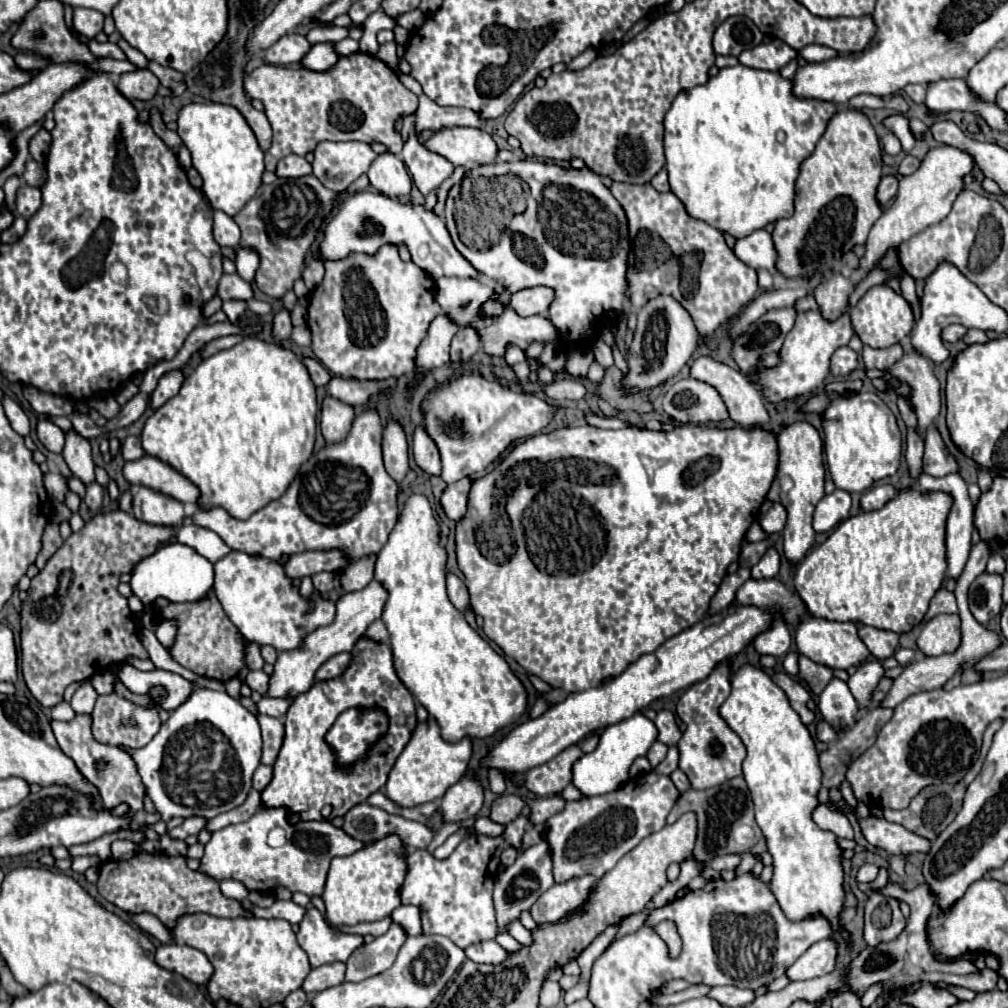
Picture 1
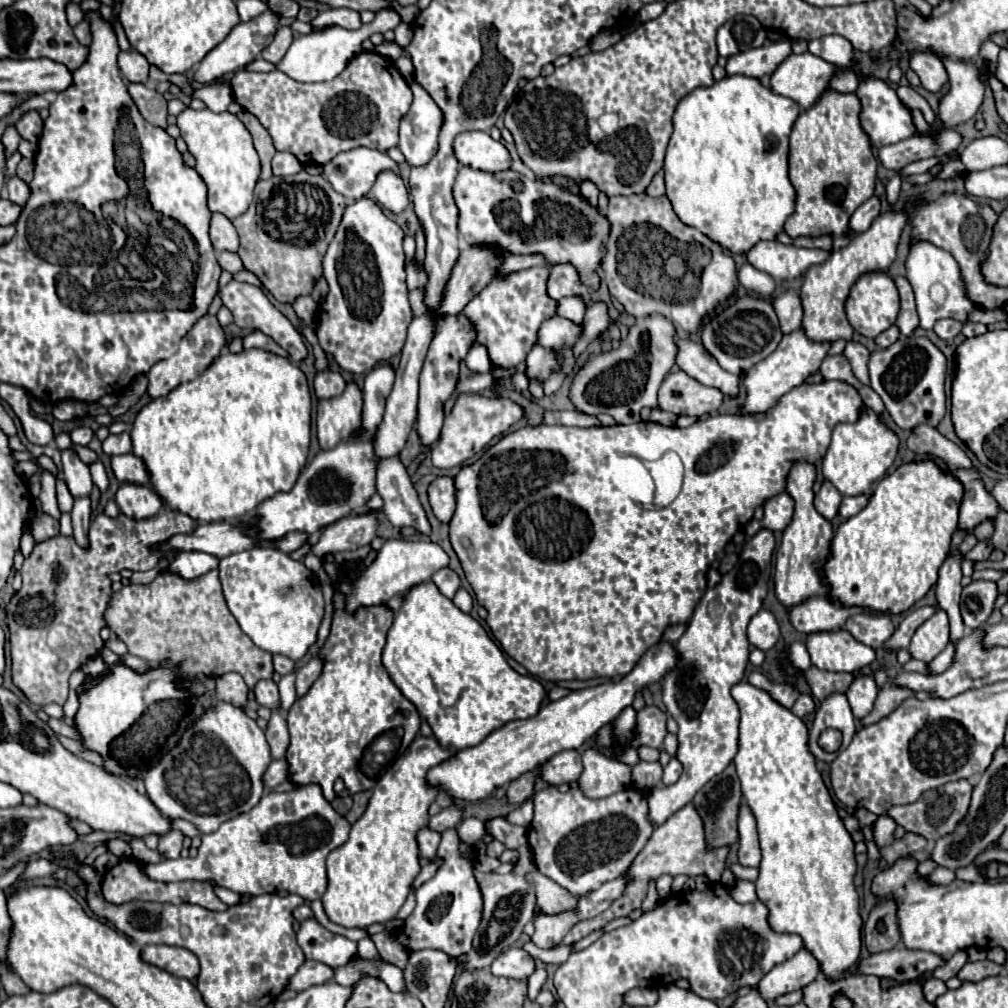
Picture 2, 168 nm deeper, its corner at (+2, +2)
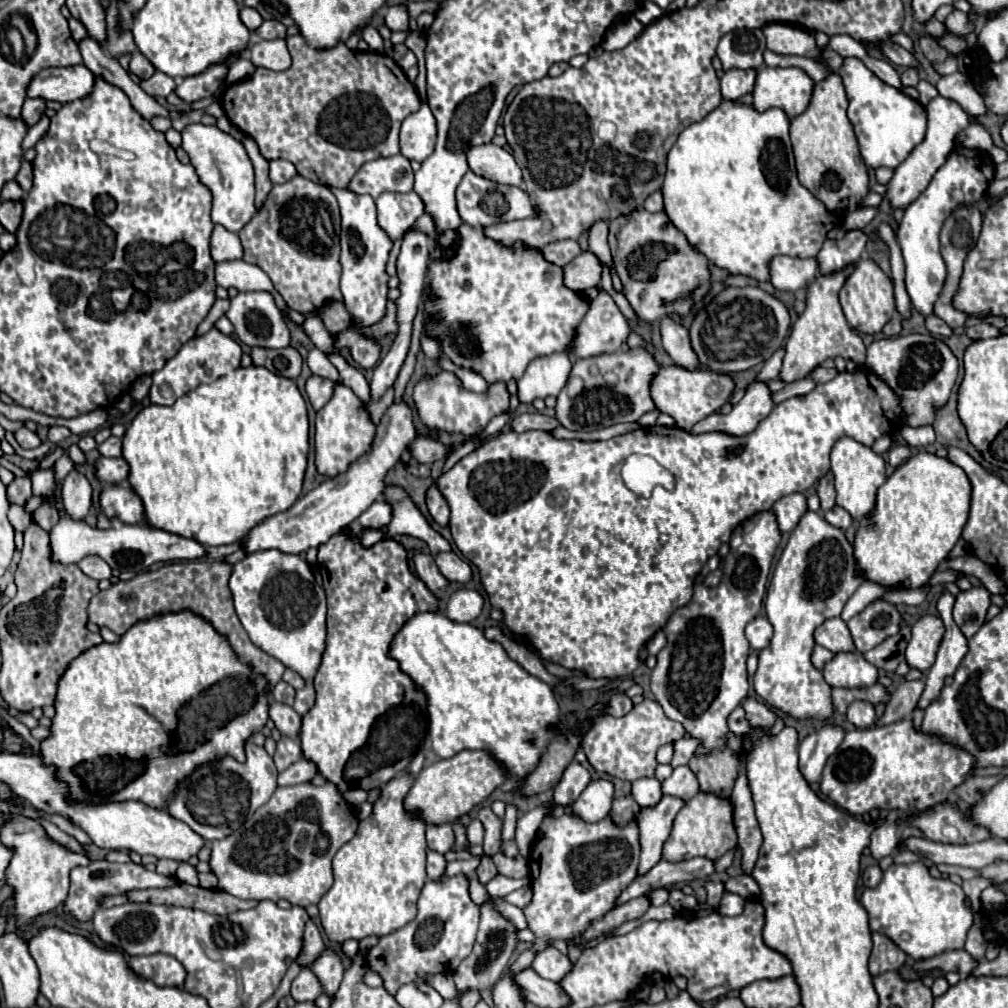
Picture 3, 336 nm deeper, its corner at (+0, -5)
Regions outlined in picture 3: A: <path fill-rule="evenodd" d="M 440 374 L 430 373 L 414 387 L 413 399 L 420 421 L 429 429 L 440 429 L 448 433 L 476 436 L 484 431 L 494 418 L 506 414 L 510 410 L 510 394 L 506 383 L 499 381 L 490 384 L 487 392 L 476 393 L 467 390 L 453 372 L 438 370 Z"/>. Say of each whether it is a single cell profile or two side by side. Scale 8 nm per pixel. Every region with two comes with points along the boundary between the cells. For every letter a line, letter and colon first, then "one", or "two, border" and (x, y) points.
A: one

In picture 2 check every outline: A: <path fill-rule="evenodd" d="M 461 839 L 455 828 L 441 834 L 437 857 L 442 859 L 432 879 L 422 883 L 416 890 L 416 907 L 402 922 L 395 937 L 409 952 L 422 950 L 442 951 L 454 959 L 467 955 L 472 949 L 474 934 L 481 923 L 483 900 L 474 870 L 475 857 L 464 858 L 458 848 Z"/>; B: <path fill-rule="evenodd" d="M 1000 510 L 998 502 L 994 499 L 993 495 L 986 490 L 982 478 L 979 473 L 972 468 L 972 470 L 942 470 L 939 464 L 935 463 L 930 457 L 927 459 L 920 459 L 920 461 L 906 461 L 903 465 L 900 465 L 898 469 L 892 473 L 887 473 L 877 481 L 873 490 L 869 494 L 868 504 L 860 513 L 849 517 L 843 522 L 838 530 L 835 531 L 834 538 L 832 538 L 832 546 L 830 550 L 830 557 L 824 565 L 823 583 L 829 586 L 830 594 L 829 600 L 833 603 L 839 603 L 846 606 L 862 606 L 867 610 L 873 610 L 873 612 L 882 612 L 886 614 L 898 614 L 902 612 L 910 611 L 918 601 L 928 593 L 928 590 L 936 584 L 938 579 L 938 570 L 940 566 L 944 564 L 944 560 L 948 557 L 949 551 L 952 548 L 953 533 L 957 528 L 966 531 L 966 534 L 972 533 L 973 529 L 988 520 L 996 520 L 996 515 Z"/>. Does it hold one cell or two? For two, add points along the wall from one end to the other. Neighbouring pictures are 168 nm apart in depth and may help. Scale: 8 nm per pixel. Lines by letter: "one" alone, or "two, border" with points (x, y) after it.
A: one
B: two, border (951, 471), (963, 486), (962, 503), (958, 511), (959, 527)

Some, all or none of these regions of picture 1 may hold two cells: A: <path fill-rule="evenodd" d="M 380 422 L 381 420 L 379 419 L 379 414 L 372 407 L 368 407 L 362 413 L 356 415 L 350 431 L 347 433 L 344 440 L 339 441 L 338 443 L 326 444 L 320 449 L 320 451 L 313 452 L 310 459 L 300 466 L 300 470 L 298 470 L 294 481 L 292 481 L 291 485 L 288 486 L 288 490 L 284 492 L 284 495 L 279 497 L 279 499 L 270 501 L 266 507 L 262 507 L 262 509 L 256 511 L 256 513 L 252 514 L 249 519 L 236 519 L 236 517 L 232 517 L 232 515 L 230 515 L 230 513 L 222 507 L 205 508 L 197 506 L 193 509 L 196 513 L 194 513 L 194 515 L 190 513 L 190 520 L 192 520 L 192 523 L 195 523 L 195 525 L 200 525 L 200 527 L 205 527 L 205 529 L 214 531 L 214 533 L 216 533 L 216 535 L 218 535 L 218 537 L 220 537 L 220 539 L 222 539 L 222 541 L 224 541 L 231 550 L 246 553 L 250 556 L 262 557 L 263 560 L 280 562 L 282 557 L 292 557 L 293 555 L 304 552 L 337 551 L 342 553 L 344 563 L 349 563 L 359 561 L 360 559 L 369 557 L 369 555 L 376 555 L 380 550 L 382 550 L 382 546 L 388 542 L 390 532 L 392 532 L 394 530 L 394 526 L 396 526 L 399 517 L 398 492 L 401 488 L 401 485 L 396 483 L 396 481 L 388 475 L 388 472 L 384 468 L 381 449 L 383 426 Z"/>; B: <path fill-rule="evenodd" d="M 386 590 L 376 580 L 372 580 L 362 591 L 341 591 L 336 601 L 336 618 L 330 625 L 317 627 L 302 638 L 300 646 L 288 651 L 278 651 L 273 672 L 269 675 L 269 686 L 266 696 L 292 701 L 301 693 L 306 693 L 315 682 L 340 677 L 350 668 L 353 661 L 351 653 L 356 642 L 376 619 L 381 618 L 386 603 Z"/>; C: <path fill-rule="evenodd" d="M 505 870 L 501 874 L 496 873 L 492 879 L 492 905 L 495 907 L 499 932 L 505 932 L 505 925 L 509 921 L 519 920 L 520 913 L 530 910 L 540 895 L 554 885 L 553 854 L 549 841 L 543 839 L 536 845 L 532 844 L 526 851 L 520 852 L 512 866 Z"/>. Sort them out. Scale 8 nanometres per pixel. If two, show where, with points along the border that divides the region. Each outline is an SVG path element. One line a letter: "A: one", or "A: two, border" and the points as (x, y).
A: one
B: two, border (350, 652), (345, 650), (330, 656), (315, 672), (314, 678), (316, 680)
C: one

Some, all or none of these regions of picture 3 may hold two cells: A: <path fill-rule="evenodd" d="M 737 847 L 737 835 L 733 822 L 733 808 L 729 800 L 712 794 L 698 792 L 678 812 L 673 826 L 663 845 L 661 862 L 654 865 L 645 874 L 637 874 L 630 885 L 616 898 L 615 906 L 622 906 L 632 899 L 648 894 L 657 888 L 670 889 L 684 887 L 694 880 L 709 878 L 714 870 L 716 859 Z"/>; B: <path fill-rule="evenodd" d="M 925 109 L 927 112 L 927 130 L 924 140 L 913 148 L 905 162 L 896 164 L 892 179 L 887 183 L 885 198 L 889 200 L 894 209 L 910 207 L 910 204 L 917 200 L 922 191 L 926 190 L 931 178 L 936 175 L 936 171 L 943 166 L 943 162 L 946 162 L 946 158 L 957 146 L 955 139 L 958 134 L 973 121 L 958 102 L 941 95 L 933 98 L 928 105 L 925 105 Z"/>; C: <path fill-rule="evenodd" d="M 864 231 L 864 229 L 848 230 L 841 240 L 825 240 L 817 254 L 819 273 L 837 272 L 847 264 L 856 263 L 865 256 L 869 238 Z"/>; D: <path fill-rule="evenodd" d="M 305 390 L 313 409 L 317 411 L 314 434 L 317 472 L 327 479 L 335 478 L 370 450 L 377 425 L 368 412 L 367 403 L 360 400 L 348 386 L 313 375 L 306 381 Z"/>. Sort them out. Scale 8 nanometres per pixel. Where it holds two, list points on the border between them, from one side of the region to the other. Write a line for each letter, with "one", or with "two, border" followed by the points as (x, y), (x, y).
A: two, border (661, 860), (675, 862), (689, 857), (701, 856), (712, 861)
B: one
C: one
D: two, border (337, 383), (333, 388), (333, 394), (317, 411)

